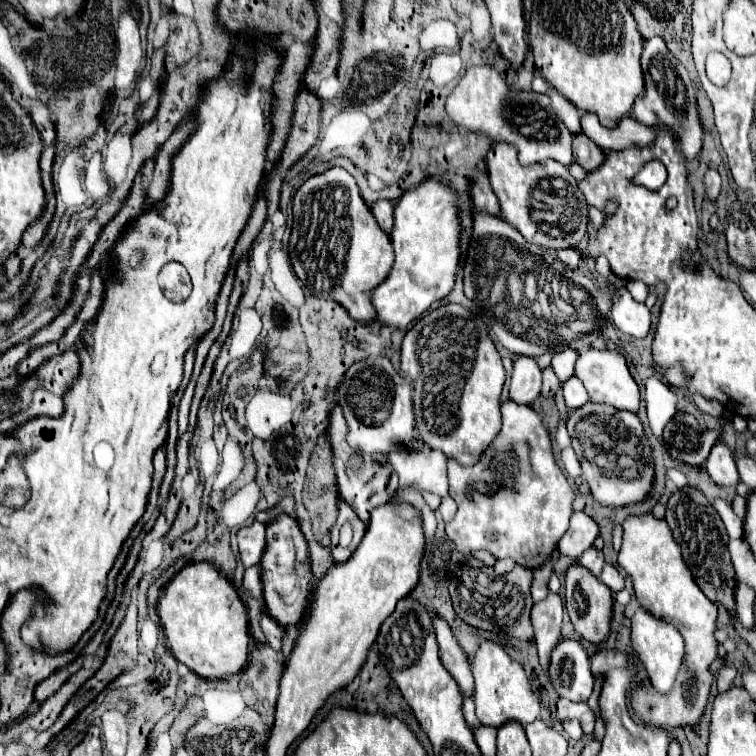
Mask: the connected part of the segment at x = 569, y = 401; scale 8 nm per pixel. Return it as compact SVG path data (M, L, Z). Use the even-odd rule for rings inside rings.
M572 376L564 382L564 400L566 400L566 406L570 410L576 410L576 408L580 408L582 404L588 402L588 392L576 376Z

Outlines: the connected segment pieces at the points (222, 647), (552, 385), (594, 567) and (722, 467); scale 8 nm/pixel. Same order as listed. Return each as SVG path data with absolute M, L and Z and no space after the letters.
M210 562L184 566L158 598L158 616L172 656L202 678L238 674L248 662L248 614L234 586Z
M552 368L542 370L542 376L544 376L544 382L542 382L542 394L544 394L544 396L554 396L554 394L556 394L556 388L560 386L560 380L556 378L556 374L554 374Z
M588 548L580 558L578 558L578 562L584 566L584 568L588 568L594 576L600 576L600 572L602 572L602 566L604 566L604 554L602 554L602 550L598 550L598 548Z
M714 444L712 452L706 460L706 470L718 486L730 488L730 486L740 484L740 476L738 476L736 464L734 464L734 454L724 444Z

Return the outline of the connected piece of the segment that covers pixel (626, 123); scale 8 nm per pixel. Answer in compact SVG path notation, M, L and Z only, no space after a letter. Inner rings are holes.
M582 112L580 116L582 132L602 150L624 150L624 148L644 148L654 140L656 130L636 122L626 116L616 124L616 128L606 128L598 122L594 112Z

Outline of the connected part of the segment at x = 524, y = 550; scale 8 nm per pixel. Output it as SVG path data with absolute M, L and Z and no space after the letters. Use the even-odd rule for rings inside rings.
M508 400L508 402L502 402L502 430L500 430L500 434L494 438L494 442L486 448L486 452L480 456L480 460L474 464L474 466L470 466L470 468L464 468L464 466L460 466L456 460L452 460L452 458L448 458L448 480L450 480L450 496L454 498L454 502L458 504L458 512L456 512L456 516L450 520L450 522L446 522L446 534L448 534L448 538L456 544L456 550L460 552L460 554L472 554L474 550L488 550L490 554L494 554L496 558L512 558L516 564L520 564L520 566L524 566L524 568L530 568L530 570L534 570L534 568L540 568L542 564L544 564L544 560L550 556L550 552L552 552L552 548L558 544L558 540L564 536L564 532L568 530L568 522L570 522L570 516L572 516L572 502L574 502L574 490L572 490L572 486L568 484L568 480L566 480L566 476L564 476L564 472L558 468L558 464L554 462L554 456L552 456L552 446L550 446L550 436L548 436L548 432L546 432L546 428L542 426L542 420L540 420L540 416L530 408L530 406L522 406L522 404L516 404L516 402L512 402L512 400ZM480 482L484 482L486 486L488 486L488 490L490 490L490 494L482 494L482 492L478 492L478 490L474 490L474 492L468 492L468 488L470 488L470 484L480 484Z

